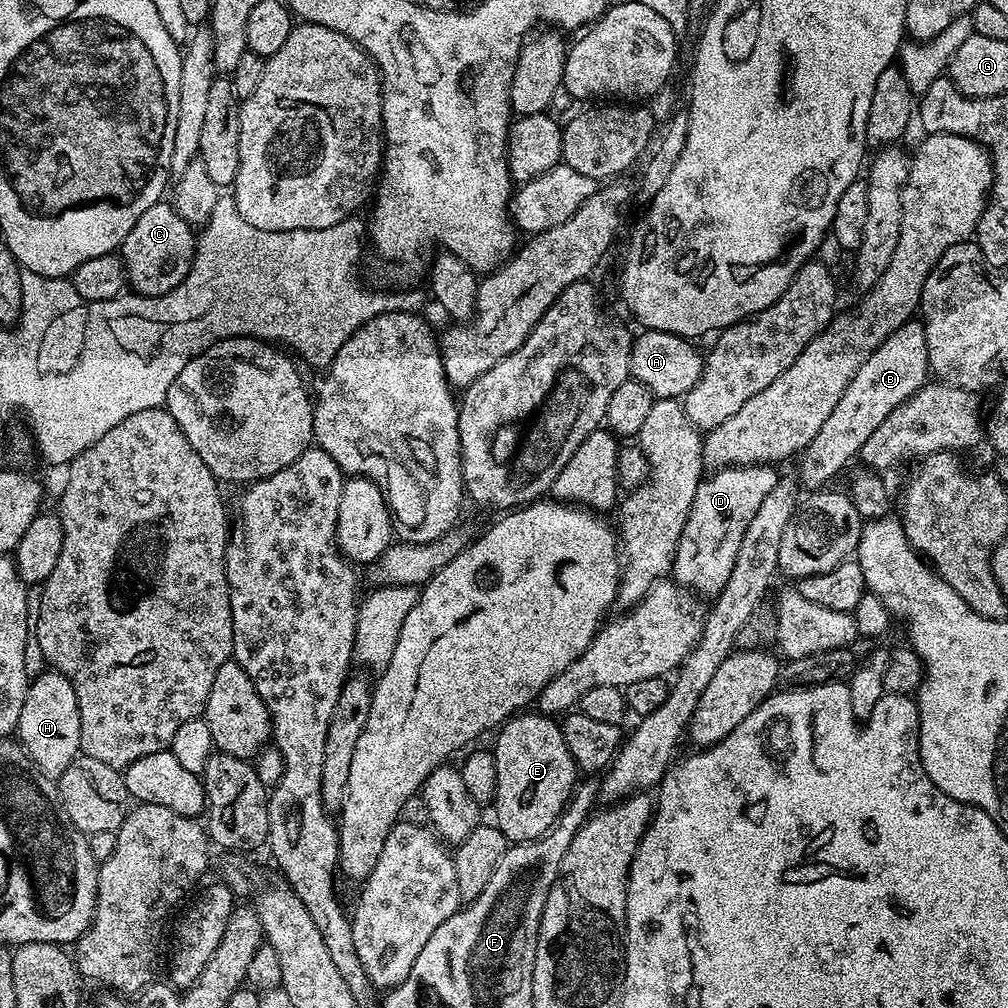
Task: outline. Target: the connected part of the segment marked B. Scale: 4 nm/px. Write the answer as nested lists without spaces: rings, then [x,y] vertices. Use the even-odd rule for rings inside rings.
[[[913,318],[907,320],[902,326],[898,326],[898,330],[894,330],[894,334],[890,334],[890,338],[886,338],[886,342],[882,342],[882,346],[878,346],[878,350],[874,350],[866,358],[866,362],[859,367],[858,372],[850,379],[849,385],[843,391],[842,398],[838,399],[838,404],[835,406],[833,413],[823,423],[822,428],[818,430],[817,436],[809,442],[807,448],[799,453],[799,483],[803,487],[805,484],[808,490],[820,490],[831,485],[828,483],[851,460],[855,461],[859,457],[866,438],[870,438],[870,434],[874,434],[874,430],[878,430],[878,426],[882,426],[882,421],[894,410],[898,410],[898,406],[902,406],[902,402],[910,399],[925,384],[929,376],[928,347],[926,346],[924,326],[919,319]]]

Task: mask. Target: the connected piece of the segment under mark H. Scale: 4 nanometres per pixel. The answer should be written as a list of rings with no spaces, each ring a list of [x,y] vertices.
[[[44,670],[29,683],[26,690],[26,702],[22,702],[18,739],[29,758],[36,763],[47,776],[59,778],[81,755],[80,715],[78,698],[74,686],[58,670]]]

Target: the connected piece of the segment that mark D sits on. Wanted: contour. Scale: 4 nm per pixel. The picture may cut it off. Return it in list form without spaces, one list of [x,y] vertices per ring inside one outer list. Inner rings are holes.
[[[741,464],[717,468],[711,473],[713,476],[708,474],[701,479],[672,563],[671,575],[675,583],[687,586],[700,596],[715,598],[720,595],[726,582],[730,582],[730,570],[734,570],[746,526],[750,526],[754,514],[758,514],[758,506],[762,506],[766,494],[774,490],[778,479],[776,471],[767,464]]]

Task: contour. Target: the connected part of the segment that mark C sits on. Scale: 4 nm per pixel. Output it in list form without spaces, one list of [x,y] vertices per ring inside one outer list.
[[[161,202],[150,206],[150,210],[146,210],[146,214],[142,214],[138,222],[134,222],[134,230],[126,234],[122,245],[122,259],[124,268],[128,271],[128,284],[131,291],[141,296],[161,296],[177,288],[186,278],[186,274],[190,274],[190,266],[196,257],[198,236],[197,233],[192,232],[195,232],[193,225],[187,224],[176,213],[171,203]]]

